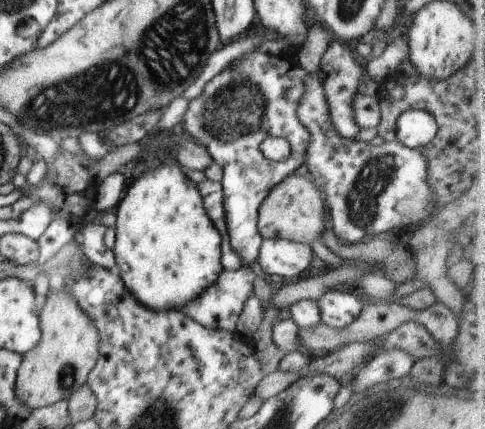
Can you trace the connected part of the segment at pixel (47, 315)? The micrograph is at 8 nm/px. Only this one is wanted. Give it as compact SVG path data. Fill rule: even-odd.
M68 285L50 289L43 305L40 305L40 342L21 356L17 370L16 398L34 411L60 400L67 401L87 382L87 376L99 357L100 337L94 320L64 288Z

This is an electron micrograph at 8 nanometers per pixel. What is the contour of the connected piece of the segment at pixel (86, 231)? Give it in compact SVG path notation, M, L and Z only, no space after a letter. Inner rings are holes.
M88 223L78 229L76 240L96 268L115 270L117 265L114 251L105 243L106 229L104 225Z

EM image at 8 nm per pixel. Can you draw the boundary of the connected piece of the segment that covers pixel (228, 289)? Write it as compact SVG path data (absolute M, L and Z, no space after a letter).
M246 266L232 271L223 269L218 280L210 288L206 288L198 298L188 302L181 311L194 322L198 322L200 326L234 333L245 302L254 294L254 280L256 280L256 275L251 268L246 268Z

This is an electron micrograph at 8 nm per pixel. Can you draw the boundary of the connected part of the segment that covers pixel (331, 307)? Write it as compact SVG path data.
M328 290L317 301L321 322L334 329L352 324L363 311L363 301L358 293Z

